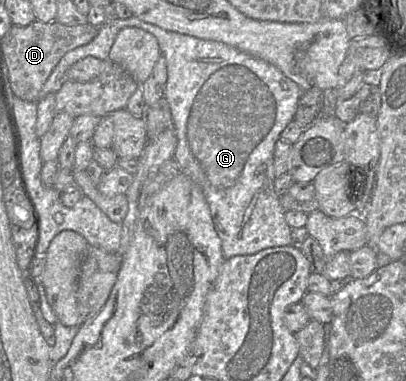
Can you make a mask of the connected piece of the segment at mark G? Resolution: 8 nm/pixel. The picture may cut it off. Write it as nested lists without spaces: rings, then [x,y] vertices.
[[[136,16],[117,18],[101,25],[91,42],[64,54],[44,83],[41,97],[56,93],[67,79],[67,70],[77,61],[87,56],[107,59],[117,34],[125,27],[141,28],[154,35],[161,54],[166,59],[167,81],[163,97],[169,104],[177,136],[174,159],[180,171],[201,187],[222,242],[224,258],[251,255],[266,248],[291,245],[292,228],[285,220],[286,211],[274,189],[276,176],[273,154],[280,134],[294,119],[298,100],[304,90],[274,65],[225,43],[168,31]]]

